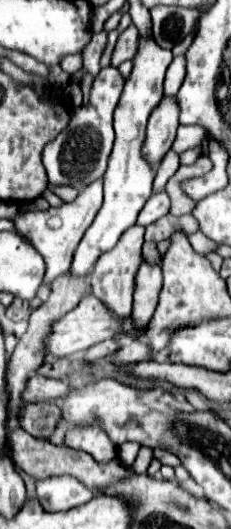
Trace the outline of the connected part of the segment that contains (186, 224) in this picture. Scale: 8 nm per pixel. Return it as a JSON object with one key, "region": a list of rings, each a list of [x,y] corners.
{"region":[[[166,214],[160,220],[156,220],[154,224],[146,226],[146,242],[156,242],[158,244],[158,242],[170,238],[178,228],[188,232],[188,228],[198,228],[198,222],[192,218],[192,214],[182,216],[182,218]]]}

